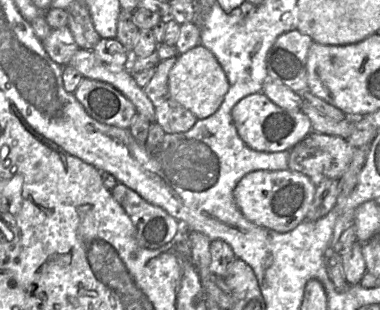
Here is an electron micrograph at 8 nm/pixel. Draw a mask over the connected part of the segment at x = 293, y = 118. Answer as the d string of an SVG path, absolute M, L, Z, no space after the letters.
M263 92L241 99L233 107L231 116L243 142L249 148L260 152L289 151L312 131L310 119L306 114L275 105Z

